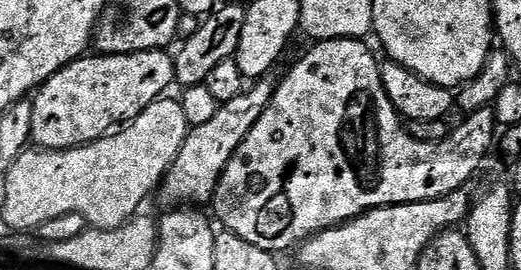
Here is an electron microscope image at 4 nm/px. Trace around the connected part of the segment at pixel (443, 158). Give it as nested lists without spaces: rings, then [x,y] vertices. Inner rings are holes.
[[[321,39],[313,42],[312,48],[289,69],[288,76],[281,83],[275,84],[272,97],[268,100],[264,112],[258,117],[258,121],[226,165],[216,186],[216,193],[212,197],[211,206],[216,207],[216,215],[221,223],[219,226],[223,230],[234,232],[238,237],[242,237],[242,241],[250,241],[250,245],[258,245],[258,249],[263,251],[281,253],[280,251],[286,250],[287,247],[295,248],[319,231],[336,227],[340,223],[345,223],[347,219],[357,219],[365,211],[373,211],[376,207],[392,207],[395,203],[421,203],[442,197],[465,186],[469,182],[467,179],[479,169],[480,162],[487,157],[488,150],[494,147],[494,140],[498,135],[498,124],[493,108],[487,106],[471,112],[465,118],[468,120],[458,124],[457,127],[453,126],[440,143],[423,143],[410,137],[408,128],[394,109],[390,97],[386,97],[386,89],[382,85],[380,76],[380,63],[372,56],[372,51],[366,44],[367,42],[358,39]]]

